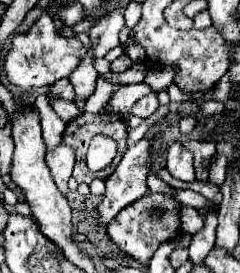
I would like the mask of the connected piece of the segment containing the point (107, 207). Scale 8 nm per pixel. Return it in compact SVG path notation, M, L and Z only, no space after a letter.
M146 133L142 141L126 151L118 163L114 175L106 181L106 193L96 207L98 227L106 227L126 205L134 203L148 193L148 139L152 133Z

